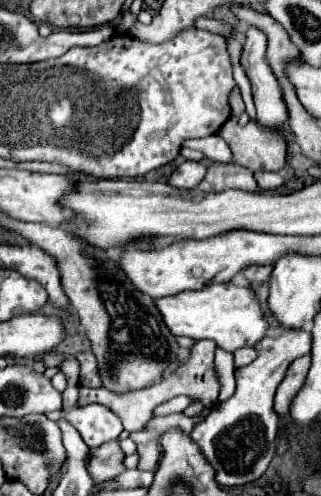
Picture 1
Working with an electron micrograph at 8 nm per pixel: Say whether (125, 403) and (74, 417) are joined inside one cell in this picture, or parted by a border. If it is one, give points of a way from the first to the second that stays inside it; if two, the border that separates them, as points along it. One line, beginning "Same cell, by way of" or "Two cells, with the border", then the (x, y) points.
Two cells, with the border (78, 406), (84, 407), (93, 403), (108, 406), (108, 408), (111, 408), (122, 419), (125, 429)

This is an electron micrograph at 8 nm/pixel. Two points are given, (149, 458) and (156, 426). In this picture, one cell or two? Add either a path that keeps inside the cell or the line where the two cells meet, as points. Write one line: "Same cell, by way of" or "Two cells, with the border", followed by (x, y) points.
Same cell, by way of (154, 442)

